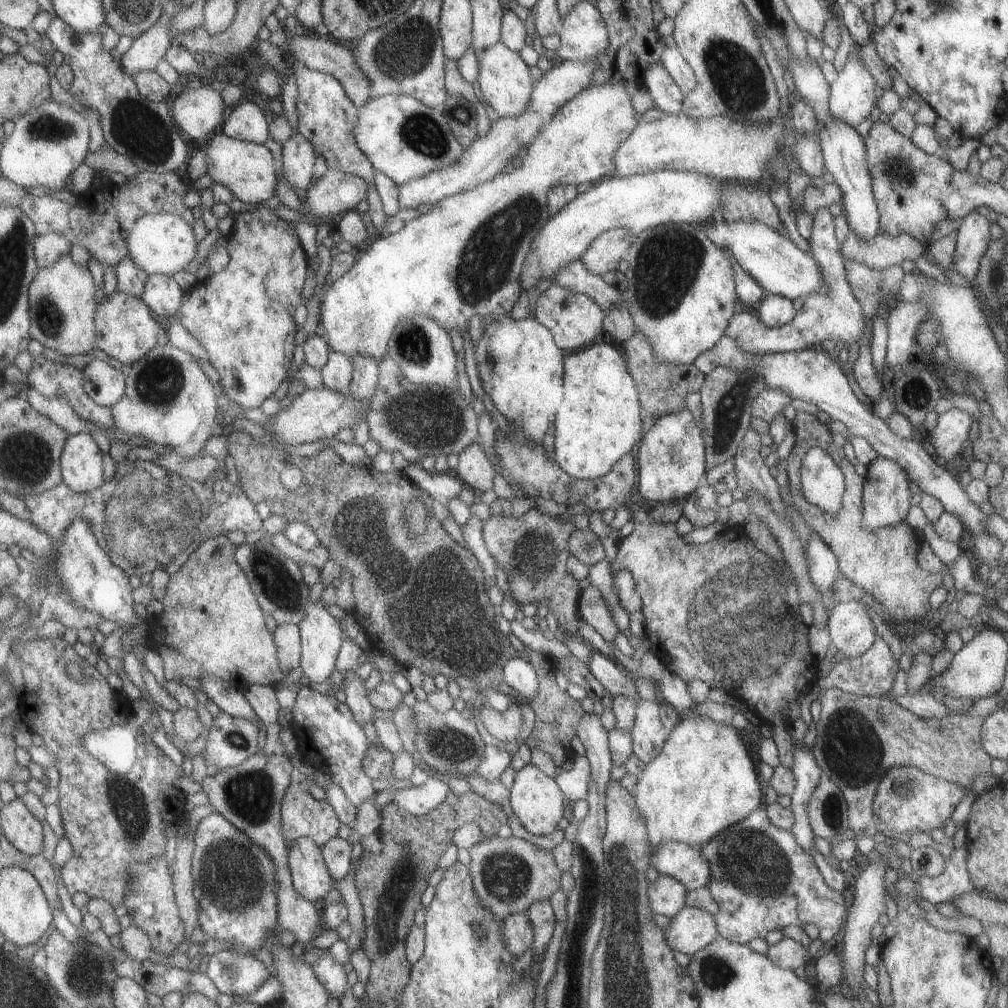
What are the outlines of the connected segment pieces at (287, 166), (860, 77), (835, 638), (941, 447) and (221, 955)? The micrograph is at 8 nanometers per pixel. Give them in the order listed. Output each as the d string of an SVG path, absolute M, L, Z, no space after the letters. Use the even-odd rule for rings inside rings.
M295 132L281 147L284 178L294 188L309 188L315 176L318 155L313 143L306 136Z
M853 44L854 51L846 56L837 78L829 84L827 112L831 120L849 124L857 124L868 118L869 112L876 105L875 80L859 59L860 47Z
M854 600L837 603L827 615L825 628L830 644L845 657L863 654L877 637L867 611Z
M954 407L937 415L933 430L927 432L927 439L938 459L951 460L958 454L961 444L967 439L971 423L971 415Z
M233 950L210 953L207 962L206 974L221 993L229 996L251 996L271 978L261 960L251 955L239 956Z

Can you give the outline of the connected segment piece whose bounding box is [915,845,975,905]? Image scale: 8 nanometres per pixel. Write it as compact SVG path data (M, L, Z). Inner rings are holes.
M962 845L960 848L953 849L949 858L945 858L941 874L934 877L915 878L917 896L936 905L974 891L967 874L965 856L967 856L967 849Z

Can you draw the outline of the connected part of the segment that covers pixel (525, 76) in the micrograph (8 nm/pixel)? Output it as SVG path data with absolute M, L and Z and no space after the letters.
M497 41L487 46L477 58L477 75L475 83L480 88L479 94L493 108L498 117L519 116L528 109L532 98L531 76L529 68L521 62L518 52L511 52L508 47Z

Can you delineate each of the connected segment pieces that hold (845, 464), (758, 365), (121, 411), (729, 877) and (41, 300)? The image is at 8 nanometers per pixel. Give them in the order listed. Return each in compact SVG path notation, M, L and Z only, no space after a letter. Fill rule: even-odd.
M795 412L790 424L795 441L787 459L784 460L783 470L788 476L791 506L805 520L805 524L809 525L813 534L817 534L827 548L833 552L838 573L859 586L863 592L867 592L873 598L873 602L881 604L881 608L887 612L889 623L913 622L917 628L919 622L923 622L923 616L931 609L927 601L931 592L942 586L940 573L930 573L921 569L917 564L916 557L921 539L915 535L911 526L906 522L901 522L893 528L883 526L883 528L875 528L873 532L865 532L861 528L862 478L855 473L853 465L843 455L843 449L833 445L832 434L828 426L822 425L815 415L805 412ZM808 446L821 447L821 450L832 457L843 475L844 491L841 497L841 507L835 516L829 516L817 506L809 504L801 494L799 467Z
M723 335L713 346L696 356L692 364L704 375L716 366L724 366L725 368L731 368L731 370L739 370L739 372L745 370L745 372L751 372L751 374L757 372L763 378L765 388L781 390L791 400L799 399L813 404L818 411L823 411L829 416L829 419L839 421L842 425L845 425L850 436L861 437L869 442L869 446L873 447L879 457L895 461L902 468L903 474L909 478L910 482L914 482L920 491L938 500L943 510L960 518L971 535L981 534L981 532L989 534L982 525L982 522L987 520L986 514L983 514L983 510L979 510L979 506L973 504L965 496L965 492L963 492L963 488L957 480L954 480L943 466L937 465L935 460L925 453L925 450L918 442L895 436L884 420L873 416L870 409L867 410L853 394L847 383L847 378L845 378L841 368L837 366L837 361L820 348L814 346L795 352L747 354L747 352L739 350L733 344L731 338Z
M171 345L157 346L147 356L130 366L126 376L126 393L116 405L111 407L117 430L123 430L130 436L140 436L147 441L169 446L181 456L201 456L205 444L213 436L213 427L216 427L217 410L219 410L219 389L212 380L205 376L205 370L197 362L197 357Z
M764 808L753 809L743 820L715 834L709 842L699 846L699 852L706 857L709 866L706 887L719 907L713 915L716 931L725 940L745 945L752 938L764 938L771 930L785 926L799 926L802 929L807 924L813 924L817 928L818 938L822 942L839 932L846 913L843 896L825 884L810 853L803 852L795 844L790 830L775 828L769 822Z
M61 256L53 266L40 268L37 276L29 286L29 310L32 338L43 347L56 350L63 356L79 356L92 354L96 348L96 310L93 276L87 264L79 265L73 262L71 256Z

